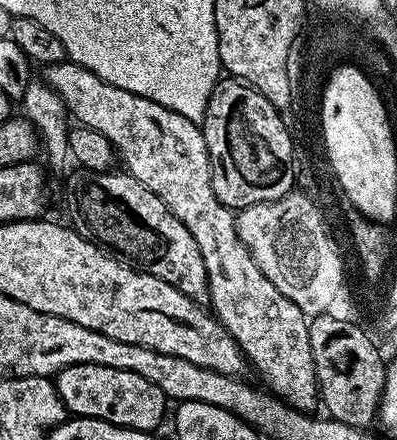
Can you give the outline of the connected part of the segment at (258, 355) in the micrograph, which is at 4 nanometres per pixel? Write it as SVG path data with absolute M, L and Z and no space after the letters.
M72 61L51 63L44 68L44 71L43 78L45 83L51 89L55 89L55 93L59 93L59 97L63 97L65 108L69 111L70 116L72 116L80 126L90 127L99 133L103 133L103 137L107 137L107 141L111 141L116 158L120 160L120 162L121 159L125 162L125 164L123 164L124 170L131 177L135 177L135 181L139 181L139 185L151 189L151 193L155 193L155 197L159 197L159 201L163 201L163 205L167 205L167 209L171 209L171 213L175 213L175 217L179 217L179 221L183 221L183 225L187 225L187 233L191 233L191 237L195 237L195 245L199 245L199 253L203 257L203 265L207 273L207 281L209 282L208 306L211 308L212 314L216 315L217 320L229 330L231 337L239 345L241 354L245 356L248 366L252 368L252 370L254 367L254 369L261 374L262 381L260 380L260 382L264 384L273 395L280 399L282 403L286 403L289 407L294 407L297 411L312 412L314 410L312 407L314 406L316 408L319 403L319 388L317 385L315 361L311 357L309 319L301 312L299 305L295 305L295 301L283 297L283 293L279 293L279 289L275 289L275 285L271 285L271 281L267 281L267 277L263 277L263 269L259 269L259 265L255 265L255 261L251 257L247 245L243 245L243 241L239 241L237 220L234 212L230 210L230 208L223 206L219 201L219 197L215 197L215 189L211 189L211 165L209 164L209 154L207 153L207 141L203 137L200 126L192 123L187 117L183 117L183 113L175 113L171 109L167 109L147 97L139 97L135 93L127 93L127 89L119 89L115 85L103 81L98 75L91 73L78 63Z

